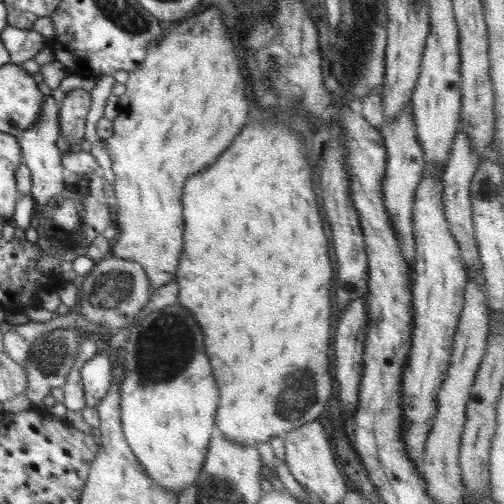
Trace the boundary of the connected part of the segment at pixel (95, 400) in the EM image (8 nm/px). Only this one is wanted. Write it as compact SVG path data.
M108 352L96 353L82 365L80 376L86 406L97 407L102 398L106 396L110 387L112 368Z

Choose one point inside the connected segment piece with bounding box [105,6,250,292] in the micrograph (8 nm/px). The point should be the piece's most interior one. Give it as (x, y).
(182, 107)

